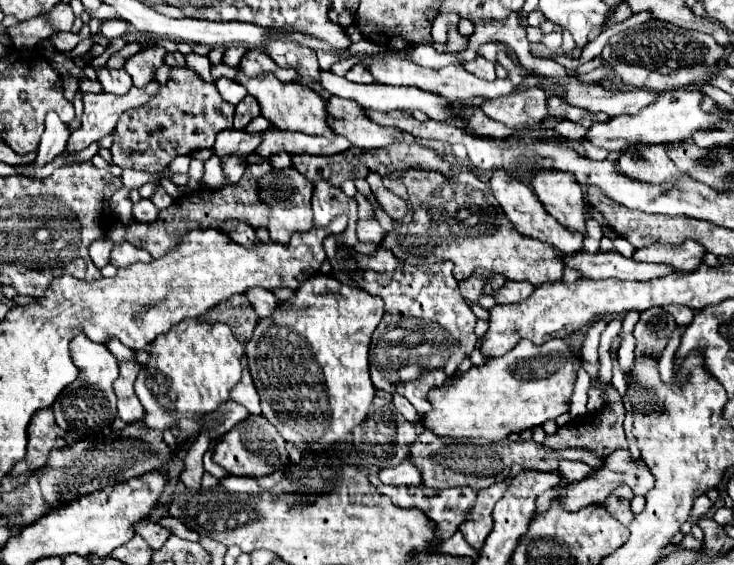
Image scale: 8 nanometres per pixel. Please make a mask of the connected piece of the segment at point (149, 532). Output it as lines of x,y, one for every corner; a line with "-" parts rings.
146,521
146,525
138,525
138,535
142,535
152,549
162,549
162,545
168,541
172,533
158,523

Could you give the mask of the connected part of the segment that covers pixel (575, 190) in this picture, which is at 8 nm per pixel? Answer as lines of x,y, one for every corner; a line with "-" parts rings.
542,169
532,177
532,191
544,209
572,231
586,233
586,201
582,187
570,173

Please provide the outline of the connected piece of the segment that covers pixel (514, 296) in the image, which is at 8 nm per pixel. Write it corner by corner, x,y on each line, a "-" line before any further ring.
506,281
498,291
494,291
494,297
498,303
510,303
510,301
524,301
530,297
530,291
534,291
534,285
530,283
518,283
518,281

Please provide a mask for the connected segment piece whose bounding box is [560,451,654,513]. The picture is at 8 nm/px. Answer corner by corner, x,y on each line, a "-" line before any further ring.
614,451
612,455
606,457
606,463
596,469
592,475
576,481
576,483
570,483
564,493
560,495
560,501
562,501
562,509
566,509
568,513
574,513
574,511
580,511
582,507
588,507
588,505
602,505
602,501
620,485
620,483
626,483
634,495
646,495
652,485
654,485
654,477
650,473
650,469
642,463
642,461
634,461
630,457
630,451

